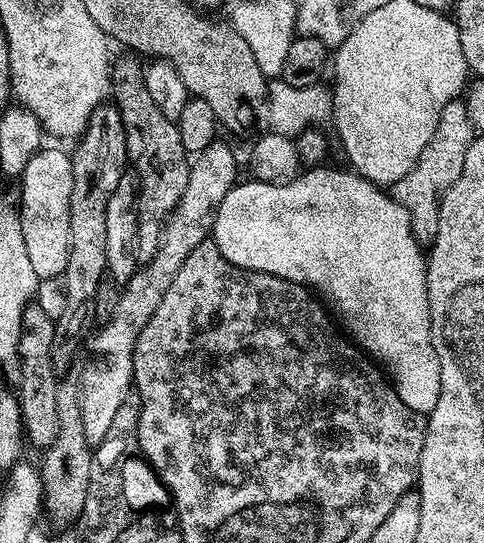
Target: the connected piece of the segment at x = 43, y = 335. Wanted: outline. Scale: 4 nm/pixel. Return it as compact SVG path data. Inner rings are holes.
M34 302L28 304L24 310L23 333L20 336L20 370L21 384L17 388L19 398L19 409L23 418L23 431L28 445L31 444L38 450L46 448L55 441L59 433L59 423L57 422L57 390L59 389L60 377L57 375L53 366L53 350L51 347L55 344L55 321L41 310L41 306Z

